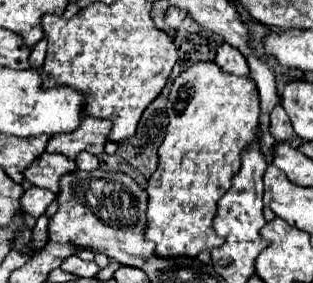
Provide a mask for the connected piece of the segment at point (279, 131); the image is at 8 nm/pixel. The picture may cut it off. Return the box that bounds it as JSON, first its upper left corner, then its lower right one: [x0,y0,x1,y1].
[269,104,295,142]

